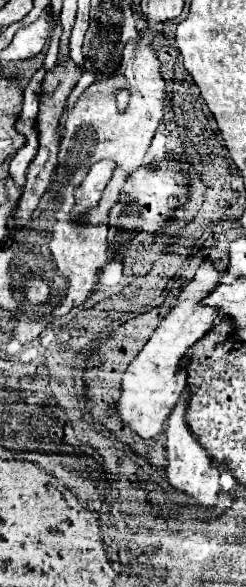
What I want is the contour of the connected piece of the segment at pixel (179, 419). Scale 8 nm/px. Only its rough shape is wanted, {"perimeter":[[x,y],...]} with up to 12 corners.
{"perimeter":[[190,392],[166,424],[168,482],[216,506],[218,466],[188,428]]}

